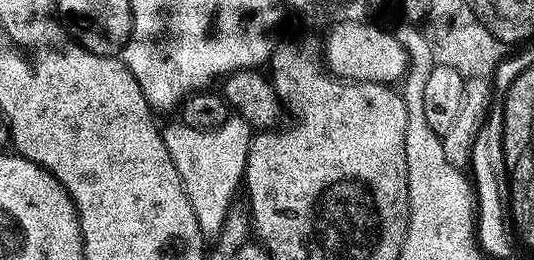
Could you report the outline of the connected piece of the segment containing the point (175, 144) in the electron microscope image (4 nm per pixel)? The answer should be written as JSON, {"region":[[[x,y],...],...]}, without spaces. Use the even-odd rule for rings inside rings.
{"region":[[[236,114],[230,115],[217,128],[194,128],[184,122],[176,123],[164,125],[161,137],[167,146],[167,154],[171,154],[171,162],[175,162],[175,170],[179,170],[183,190],[187,190],[191,210],[195,210],[195,218],[199,218],[202,234],[213,238],[220,234],[229,203],[237,188],[239,192],[242,187],[247,154],[255,132],[244,118]]]}

